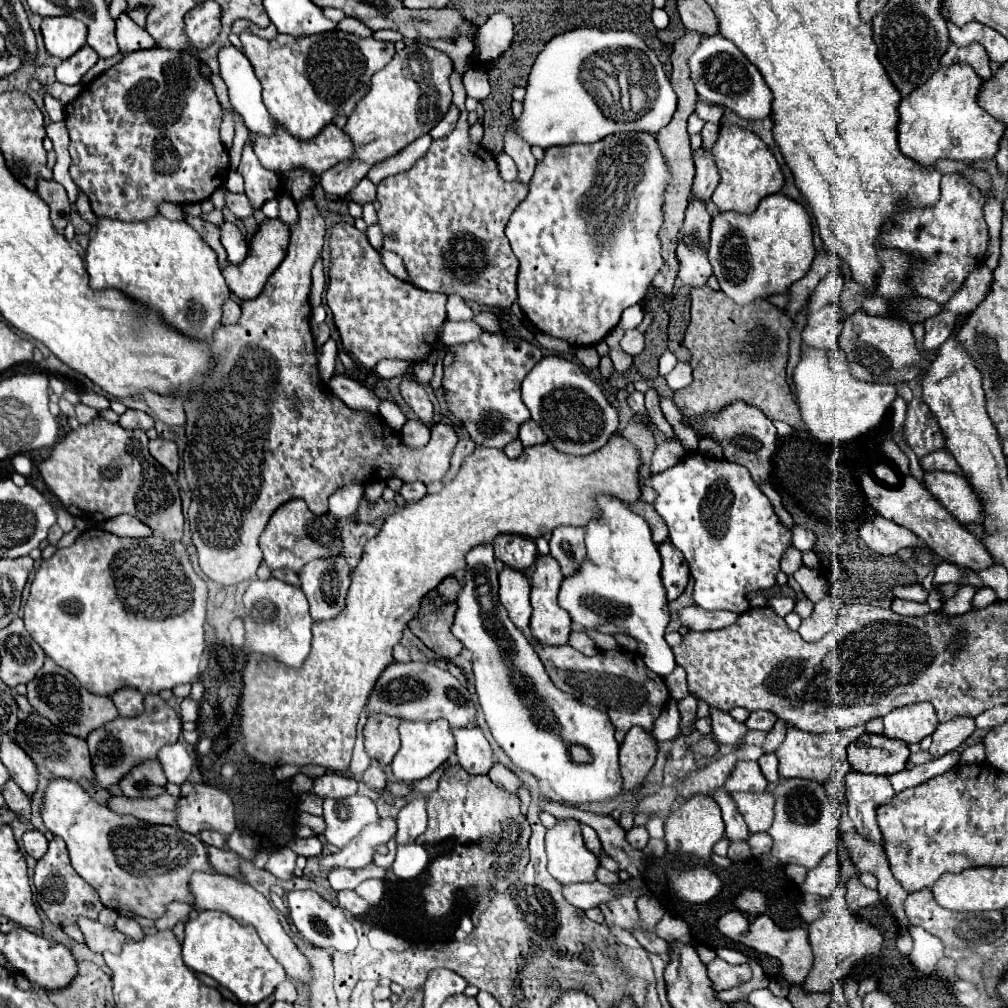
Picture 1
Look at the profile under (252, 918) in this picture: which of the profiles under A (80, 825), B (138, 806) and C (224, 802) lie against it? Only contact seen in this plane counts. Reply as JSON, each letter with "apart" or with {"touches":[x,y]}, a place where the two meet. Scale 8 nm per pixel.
{"A":{"touches":[190,881]},"B":"apart","C":"apart"}

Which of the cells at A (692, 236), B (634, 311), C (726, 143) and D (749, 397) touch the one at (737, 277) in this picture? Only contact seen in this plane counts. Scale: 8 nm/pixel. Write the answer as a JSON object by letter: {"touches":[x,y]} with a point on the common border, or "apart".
{"A":{"touches":[709,247]},"B":"apart","C":{"touches":[755,208]},"D":{"touches":[738,303]}}

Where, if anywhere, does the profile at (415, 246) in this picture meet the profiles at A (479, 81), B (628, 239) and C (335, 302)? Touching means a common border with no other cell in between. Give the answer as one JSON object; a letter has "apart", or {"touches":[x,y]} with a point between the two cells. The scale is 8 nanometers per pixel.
{"A":{"touches":[464,86]},"B":{"touches":[511,246]},"C":{"touches":[426,289]}}

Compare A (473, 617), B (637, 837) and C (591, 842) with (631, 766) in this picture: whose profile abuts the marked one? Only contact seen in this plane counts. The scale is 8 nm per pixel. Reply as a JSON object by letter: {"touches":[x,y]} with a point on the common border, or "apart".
{"A":{"touches":[620,773]},"B":"apart","C":"apart"}

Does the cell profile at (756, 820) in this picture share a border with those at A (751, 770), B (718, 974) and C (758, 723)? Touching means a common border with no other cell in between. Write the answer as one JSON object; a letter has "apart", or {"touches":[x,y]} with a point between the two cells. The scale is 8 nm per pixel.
{"A":{"touches":[750,790]},"B":"apart","C":"apart"}

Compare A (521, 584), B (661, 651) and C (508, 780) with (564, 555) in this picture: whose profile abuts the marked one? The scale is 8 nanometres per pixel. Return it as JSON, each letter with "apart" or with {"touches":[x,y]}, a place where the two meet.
{"A":"apart","B":{"touches":[585,554]},"C":"apart"}

